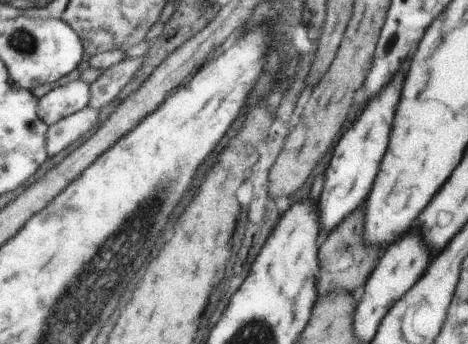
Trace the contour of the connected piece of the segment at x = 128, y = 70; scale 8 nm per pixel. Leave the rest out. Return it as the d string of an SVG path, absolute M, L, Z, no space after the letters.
M142 58L124 59L103 70L100 76L89 84L90 100L87 104L97 111L110 104L128 84L132 75L141 67Z

